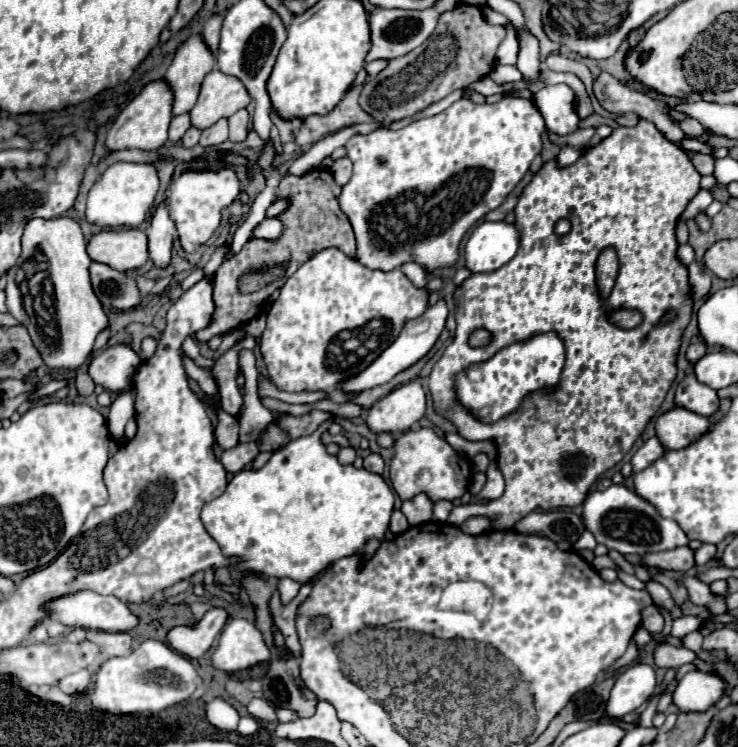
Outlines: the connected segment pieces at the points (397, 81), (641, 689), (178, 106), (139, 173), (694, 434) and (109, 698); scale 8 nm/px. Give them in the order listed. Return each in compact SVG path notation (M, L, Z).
M458 4L456 8L440 14L440 22L424 46L418 46L412 54L390 60L376 78L364 84L360 106L374 116L374 120L384 124L412 116L446 98L450 92L488 76L496 64L496 50L504 36L504 26L490 26L478 6Z
M632 664L618 674L606 704L606 714L622 718L646 704L656 690L656 672L648 664Z
M194 34L184 44L180 44L164 76L174 92L174 116L192 110L200 94L202 80L214 66L216 56L212 50L208 50L208 46L204 46L204 38L200 38L200 34Z
M116 162L108 166L88 194L86 220L98 226L138 226L146 220L158 192L158 172L152 164Z
M674 408L656 420L656 436L668 450L682 450L710 430L710 420L684 408Z
M146 640L132 654L110 658L100 664L90 674L90 684L82 690L82 694L92 702L92 706L96 706L96 710L110 714L142 714L148 710L160 712L188 700L198 684L200 678L188 658L176 654L164 642Z

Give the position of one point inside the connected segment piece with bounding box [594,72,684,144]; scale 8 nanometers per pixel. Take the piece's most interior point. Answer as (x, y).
(615, 97)

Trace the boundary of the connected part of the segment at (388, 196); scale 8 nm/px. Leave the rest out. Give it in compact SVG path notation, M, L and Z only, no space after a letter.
M504 98L496 104L458 100L444 112L412 122L402 130L376 130L366 136L352 136L346 148L354 172L342 188L338 202L356 232L356 260L382 272L392 272L406 262L416 262L428 272L454 266L466 232L504 202L528 172L534 156L540 154L544 130L544 118L532 100Z

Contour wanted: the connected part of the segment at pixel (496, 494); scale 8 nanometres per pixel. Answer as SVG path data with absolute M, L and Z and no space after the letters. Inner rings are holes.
M490 462L486 476L488 476L488 482L486 482L486 486L482 488L482 492L478 494L478 498L482 498L482 500L500 498L502 492L504 492L504 478L502 478L502 474L500 474L496 462Z

